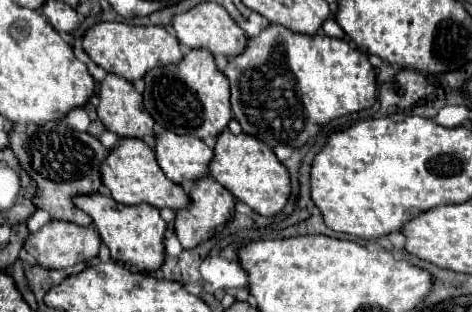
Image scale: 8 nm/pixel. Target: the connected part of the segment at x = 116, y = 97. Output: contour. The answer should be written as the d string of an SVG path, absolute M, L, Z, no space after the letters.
M107 75L99 83L97 115L119 137L153 137L153 119L143 107L141 93L123 77Z

